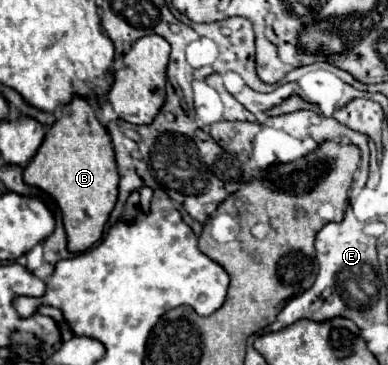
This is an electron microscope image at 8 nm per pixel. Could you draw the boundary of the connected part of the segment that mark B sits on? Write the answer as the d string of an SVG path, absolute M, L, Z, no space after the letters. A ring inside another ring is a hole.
M73 96L73 100L65 104L65 116L55 120L47 130L39 150L23 168L23 178L27 184L47 192L61 208L67 248L71 252L85 252L101 238L105 222L117 202L119 176L111 138L89 100Z

